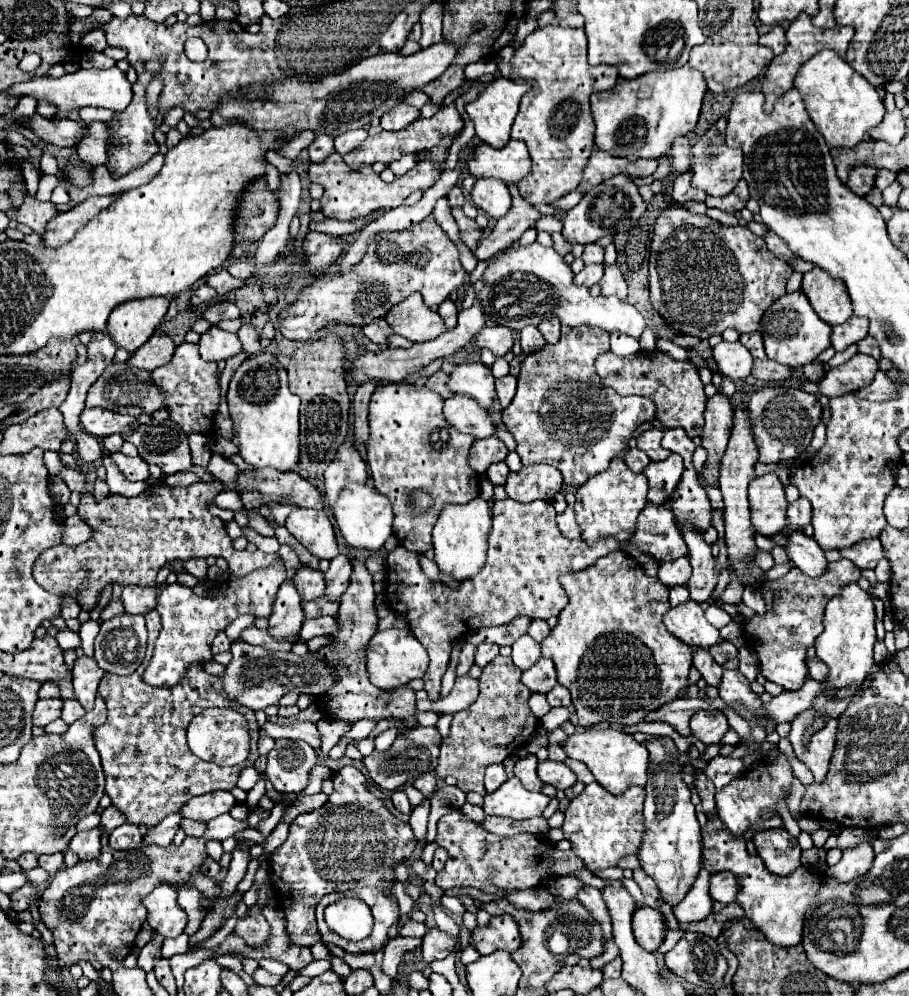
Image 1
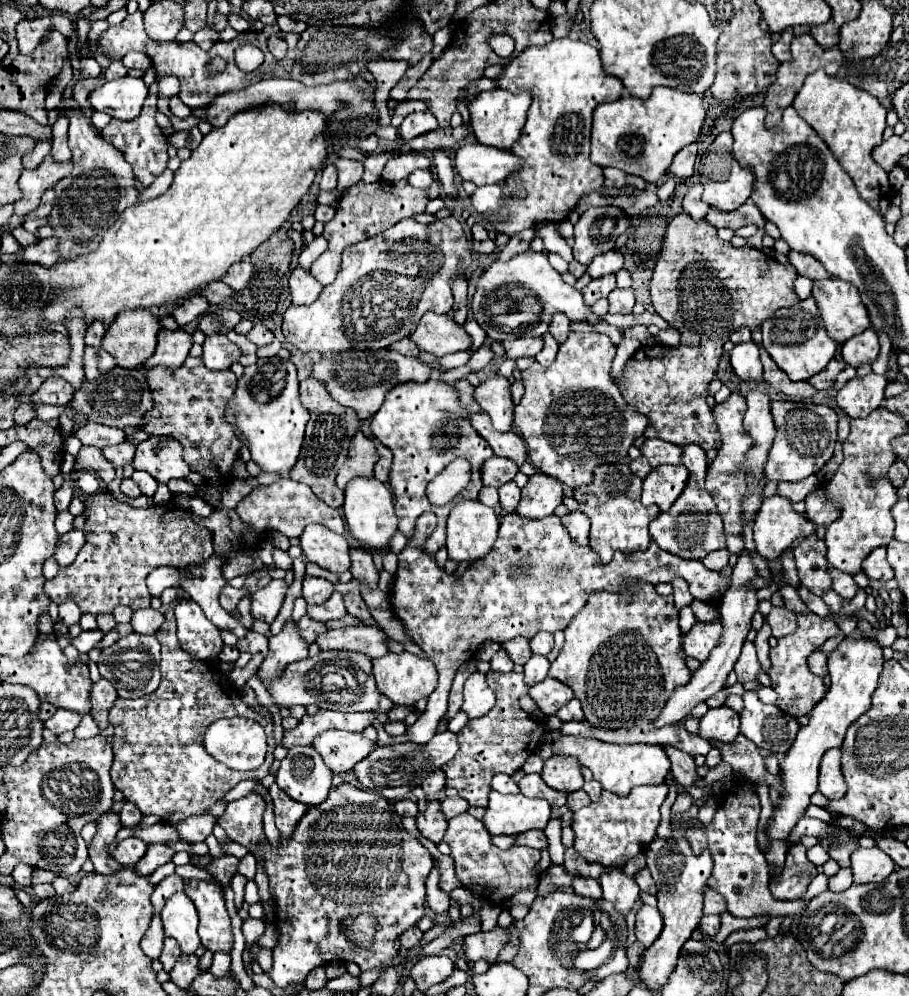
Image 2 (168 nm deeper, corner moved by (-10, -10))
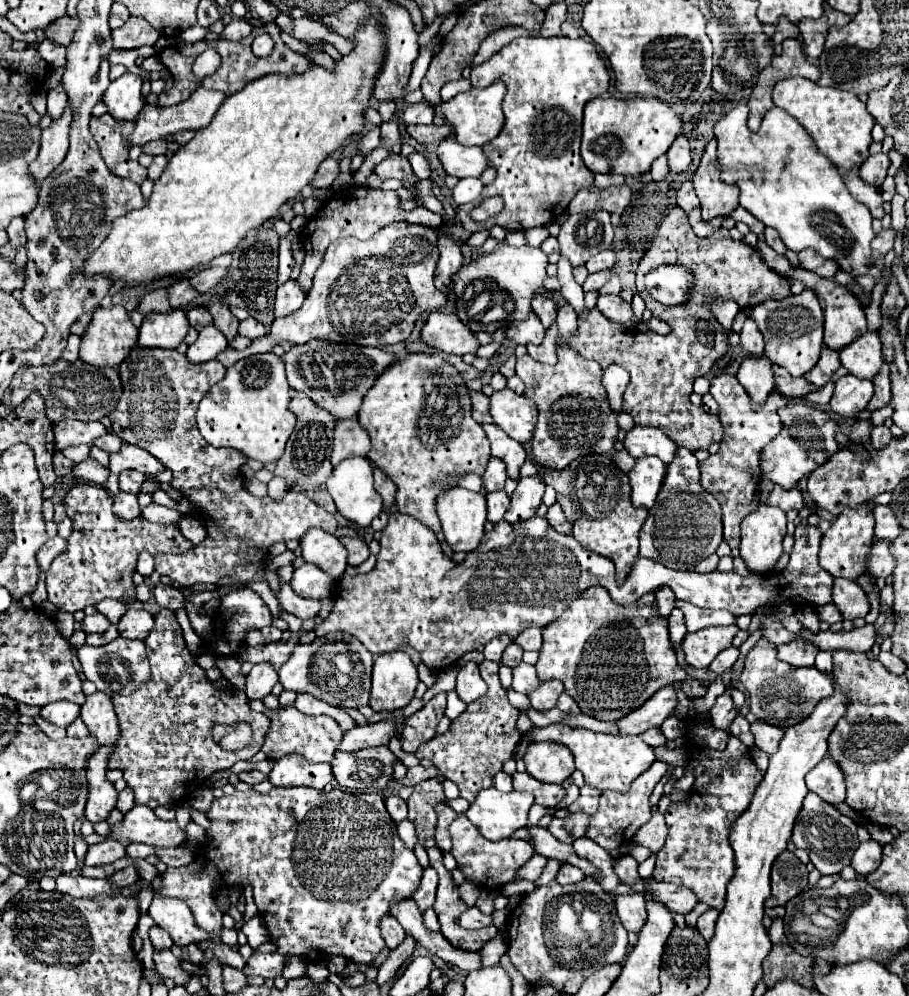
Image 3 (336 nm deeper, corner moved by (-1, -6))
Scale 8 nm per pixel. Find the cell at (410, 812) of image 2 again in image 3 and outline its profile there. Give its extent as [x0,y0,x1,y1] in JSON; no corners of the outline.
[385,795,407,823]

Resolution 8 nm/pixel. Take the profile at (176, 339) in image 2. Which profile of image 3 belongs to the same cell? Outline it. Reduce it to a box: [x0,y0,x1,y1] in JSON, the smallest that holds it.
[139,307,189,349]

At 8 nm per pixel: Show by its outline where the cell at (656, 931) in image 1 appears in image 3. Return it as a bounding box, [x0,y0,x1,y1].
[615,893,647,933]

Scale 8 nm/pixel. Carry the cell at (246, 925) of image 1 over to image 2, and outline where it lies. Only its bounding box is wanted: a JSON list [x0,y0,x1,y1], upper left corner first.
[242,917,266,945]

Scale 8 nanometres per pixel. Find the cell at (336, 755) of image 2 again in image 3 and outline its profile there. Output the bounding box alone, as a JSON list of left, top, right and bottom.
[339,717,397,751]

